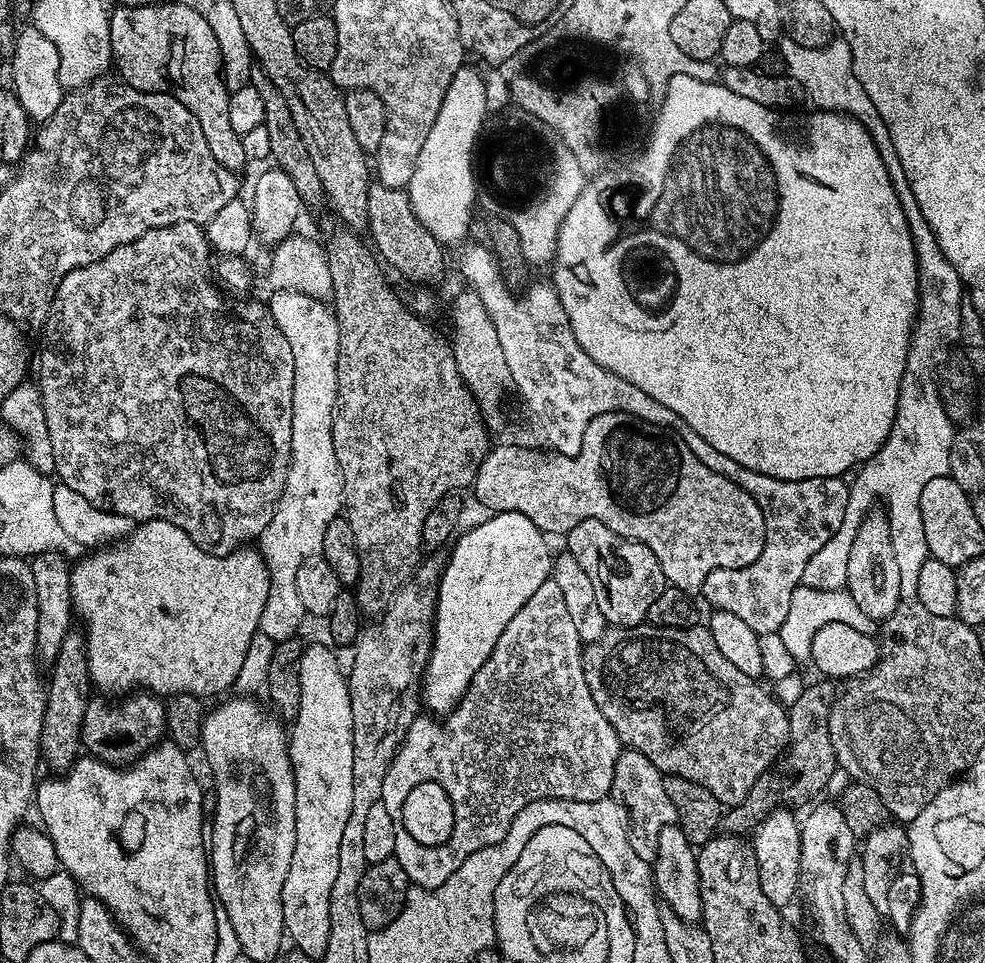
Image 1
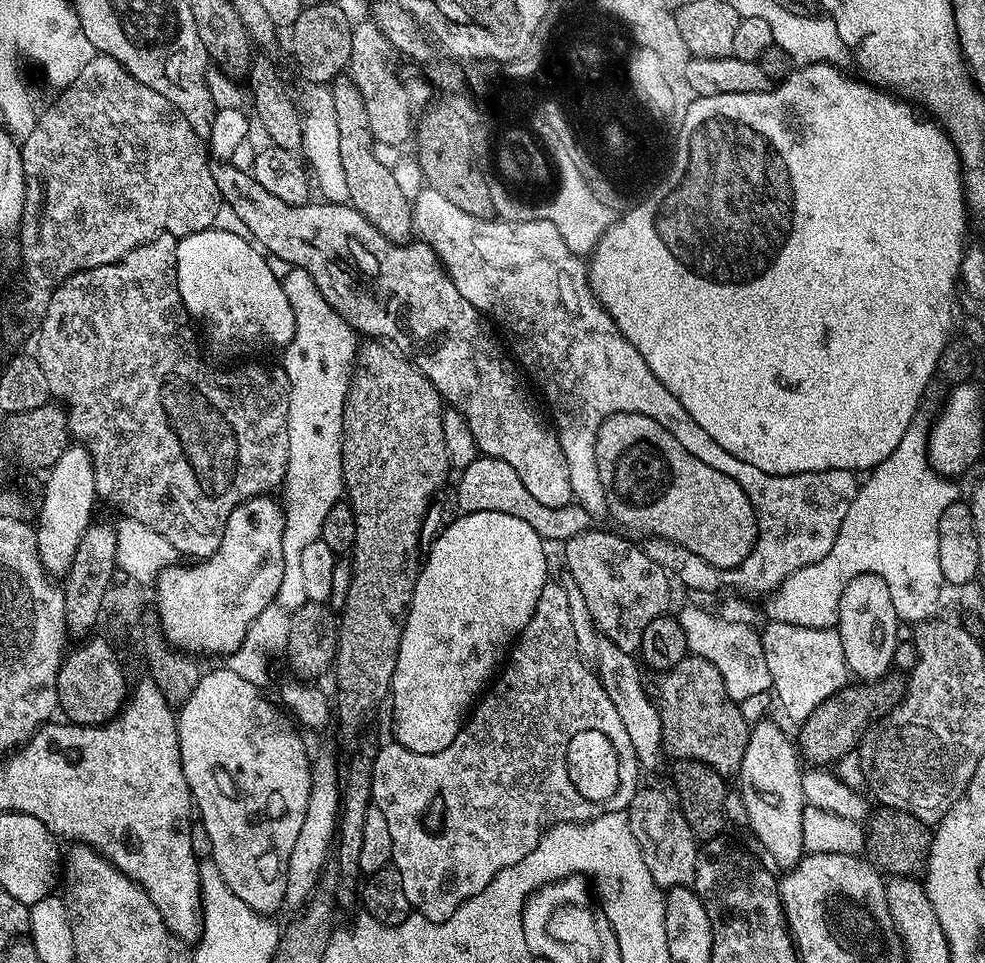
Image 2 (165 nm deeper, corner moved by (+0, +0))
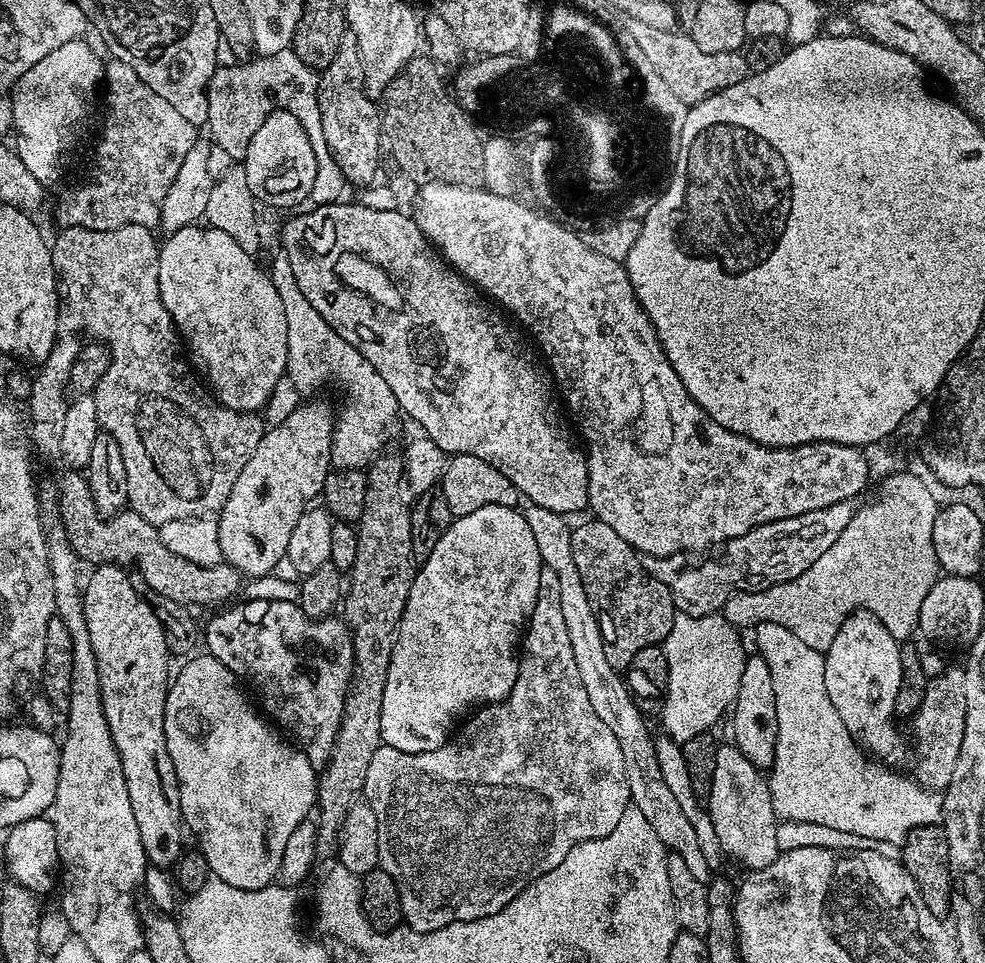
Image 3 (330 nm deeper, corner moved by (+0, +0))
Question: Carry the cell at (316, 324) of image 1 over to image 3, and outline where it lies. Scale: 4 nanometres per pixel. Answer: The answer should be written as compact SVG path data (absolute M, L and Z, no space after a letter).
M283 252L277 253L272 260L272 273L270 279L273 288L276 288L280 300L280 311L286 314L287 330L287 379L292 379L292 384L300 392L316 392L323 384L336 383L344 391L344 409L340 412L340 420L335 421L332 430L332 468L336 470L360 470L363 464L371 465L372 459L376 456L376 451L380 448L380 443L384 440L384 435L396 424L398 409L396 399L382 382L382 376L366 358L354 346L346 343L335 330L330 327L327 320L324 320L318 310L298 290L298 282L294 278L294 270L290 270L289 256Z

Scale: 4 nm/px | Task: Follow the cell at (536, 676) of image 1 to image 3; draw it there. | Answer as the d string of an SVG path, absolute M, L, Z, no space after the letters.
M541 567L540 569L540 585L538 586L538 598L534 602L534 610L532 617L528 620L527 629L522 637L522 651L520 652L520 669L518 670L518 678L514 682L514 690L510 690L507 700L485 707L483 710L477 711L475 714L469 715L463 721L464 729L457 731L454 738L449 739L447 744L442 745L438 750L433 752L424 752L422 755L414 756L408 755L405 752L399 752L387 746L381 746L380 749L374 754L374 758L370 758L370 770L366 770L366 782L364 783L364 791L362 793L363 799L372 805L374 810L374 818L378 820L378 858L380 859L378 868L379 871L385 872L388 877L395 882L396 889L400 891L400 915L403 923L407 925L413 932L437 932L451 924L465 924L471 920L484 920L487 916L493 916L502 911L509 902L514 898L518 898L518 894L522 894L529 886L532 885L538 878L542 878L546 873L554 870L566 858L566 854L570 854L570 850L574 850L574 846L578 846L582 842L590 842L591 840L601 840L606 838L606 834L610 834L610 830L614 830L614 826L618 826L618 822L622 822L622 814L627 812L630 807L629 800L618 800L618 816L612 816L612 808L614 800L592 800L590 794L586 794L582 798L582 794L578 792L576 784L570 784L574 780L574 772L570 770L574 764L574 736L584 736L588 726L596 724L597 715L594 714L594 706L590 706L590 698L586 698L586 686L582 686L582 678L578 678L578 666L574 662L574 650L570 646L570 634L566 634L566 621L562 618L562 598L558 598L558 578L554 574L554 570Z

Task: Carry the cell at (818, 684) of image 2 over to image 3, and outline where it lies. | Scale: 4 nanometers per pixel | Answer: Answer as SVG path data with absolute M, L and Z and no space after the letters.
M813 649L808 652L808 664L804 664L804 672L796 676L796 708L780 708L776 753L766 776L777 819L780 822L793 820L796 824L813 824L816 828L829 828L844 836L861 836L864 840L877 840L880 844L896 846L903 845L908 835L916 829L941 823L944 814L941 793L921 788L912 778L904 781L902 777L882 768L868 769L863 755L865 753L846 730L842 718L838 718L838 710L834 710L830 694L826 694L824 658Z

